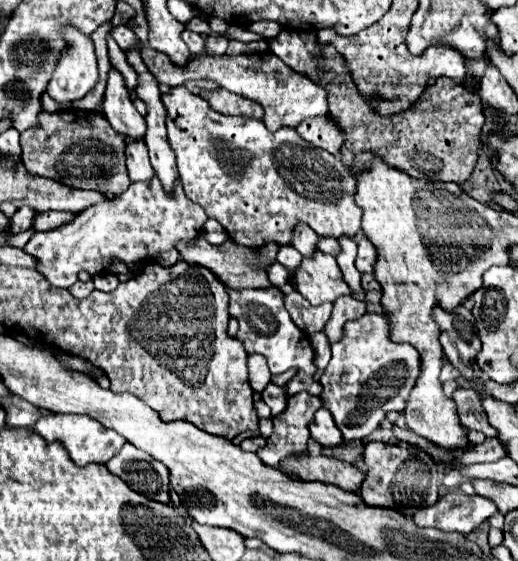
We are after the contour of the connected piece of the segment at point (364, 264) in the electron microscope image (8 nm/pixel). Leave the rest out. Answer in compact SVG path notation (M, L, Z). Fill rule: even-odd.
M360 237L360 241L358 241L358 271L360 273L372 273L374 259L376 259L374 245L366 237Z

